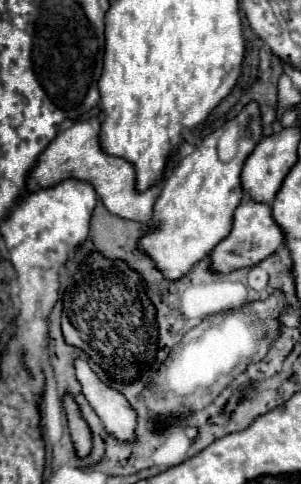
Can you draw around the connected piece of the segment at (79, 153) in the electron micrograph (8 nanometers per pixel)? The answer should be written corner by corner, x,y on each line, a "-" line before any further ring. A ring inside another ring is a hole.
90,118
86,122
76,122
72,126
68,126
66,130
60,130
58,136
50,142
50,146
42,152
38,164
34,166
30,180
28,180
28,188
36,190
36,188
46,188
52,186
56,182
62,182
66,178
78,178
78,180
86,180
96,188
96,194
102,198
104,206
126,220
136,220
142,224
152,224
152,208
154,202
160,194
162,182
150,186
144,192
136,190
136,170
134,164
120,158
120,156
110,156
100,148
100,120
98,118

